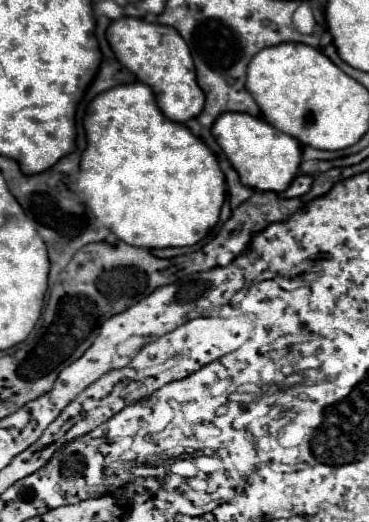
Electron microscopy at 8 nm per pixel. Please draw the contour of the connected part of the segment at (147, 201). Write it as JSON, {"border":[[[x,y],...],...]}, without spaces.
{"border":[[[135,82],[135,84],[121,84],[115,86],[111,90],[101,92],[99,96],[95,96],[91,100],[91,104],[87,106],[87,112],[83,116],[83,128],[85,128],[85,136],[87,136],[87,148],[81,154],[81,172],[79,172],[79,198],[81,202],[89,208],[89,212],[107,228],[111,230],[119,240],[131,244],[131,246],[141,246],[141,248],[169,248],[169,246],[193,246],[197,242],[201,242],[209,230],[217,224],[219,220],[219,212],[225,200],[225,176],[221,172],[218,160],[214,153],[197,138],[189,132],[189,128],[185,124],[179,122],[171,122],[169,118],[163,116],[163,112],[159,110],[155,98],[153,98],[153,90],[147,84]]]}

